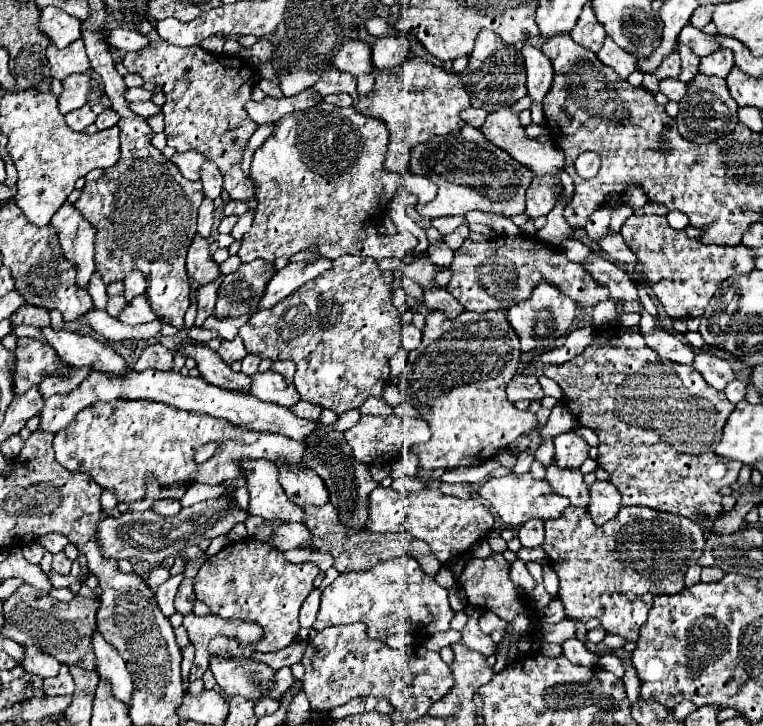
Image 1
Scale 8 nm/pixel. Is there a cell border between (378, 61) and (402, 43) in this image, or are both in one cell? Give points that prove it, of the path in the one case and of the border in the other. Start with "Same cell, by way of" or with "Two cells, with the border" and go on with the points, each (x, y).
Same cell, by way of (390, 50)

